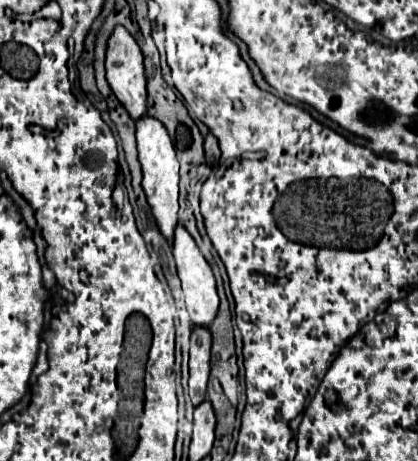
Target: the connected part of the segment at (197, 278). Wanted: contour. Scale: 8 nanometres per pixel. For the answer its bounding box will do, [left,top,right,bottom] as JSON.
[173,223,219,327]

